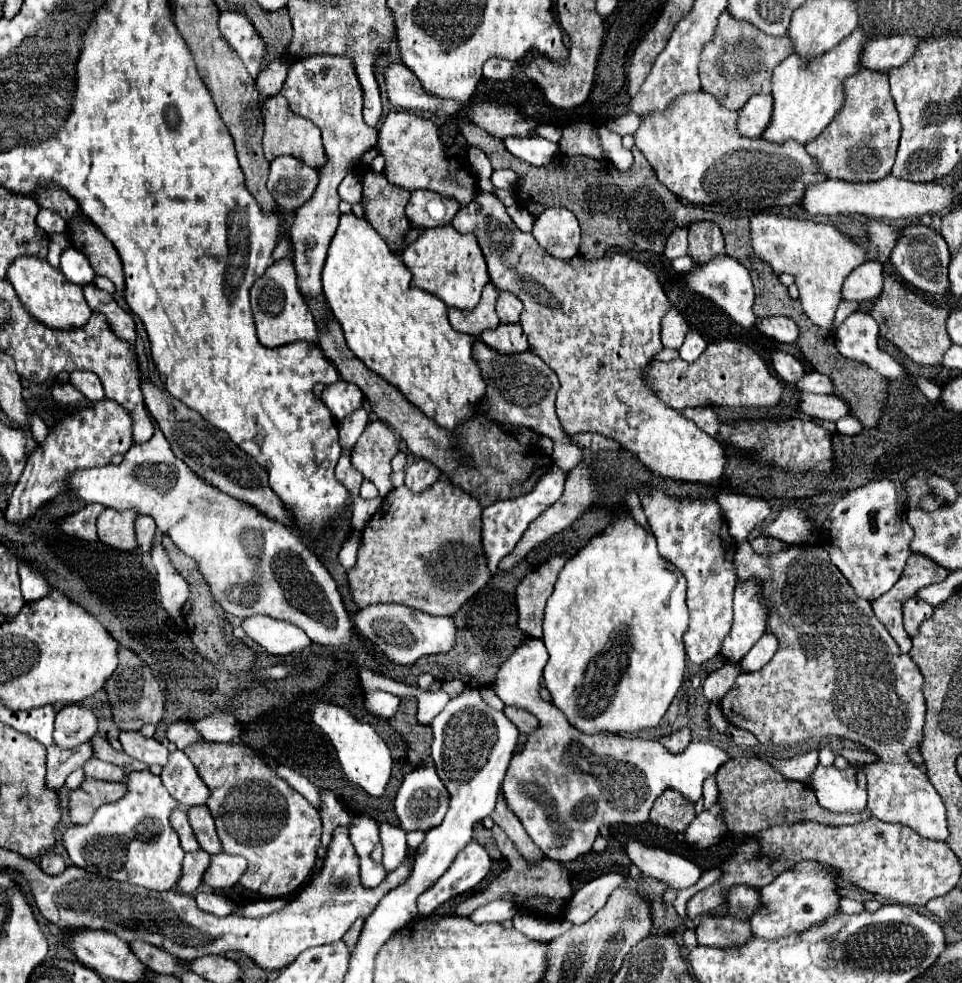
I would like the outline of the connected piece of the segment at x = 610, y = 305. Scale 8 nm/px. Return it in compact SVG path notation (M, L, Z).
M477 191L473 201L459 209L451 225L459 233L473 233L477 237L495 287L513 293L523 303L521 327L529 337L531 351L539 355L561 381L557 393L557 419L567 435L591 431L611 437L621 443L623 449L635 453L657 477L707 485L723 481L727 457L719 441L703 433L693 421L681 417L669 405L661 403L647 383L643 383L643 371L653 361L653 355L663 349L659 323L671 307L653 271L627 255L613 255L597 261L587 261L577 255L567 263L559 261L539 247L531 233L519 231L507 215L505 205L485 191Z

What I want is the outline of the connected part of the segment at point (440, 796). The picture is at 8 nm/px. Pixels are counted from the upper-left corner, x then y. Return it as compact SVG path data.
M417 767L413 773L405 775L401 789L395 797L395 813L399 819L399 827L403 831L423 831L427 833L429 829L437 827L445 813L447 813L447 805L449 805L449 793L445 789L445 785L441 783L441 779L437 777L433 767Z

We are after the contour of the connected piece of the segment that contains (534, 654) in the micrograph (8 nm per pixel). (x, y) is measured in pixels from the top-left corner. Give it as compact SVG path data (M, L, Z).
M527 639L523 645L515 647L515 653L499 667L499 673L495 677L495 693L505 705L517 705L527 711L531 711L539 719L539 729L531 733L531 739L527 739L521 753L517 753L511 759L511 765L507 769L507 777L503 781L503 793L509 803L509 807L515 811L519 821L523 823L523 829L533 839L533 843L543 849L545 857L555 859L559 863L575 861L577 857L591 851L595 837L601 831L601 825L605 827L617 827L617 825L637 825L645 823L649 819L649 809L653 807L653 801L665 791L665 789L677 789L693 803L699 801L703 793L703 781L717 773L717 769L729 761L729 755L721 751L719 747L703 741L691 741L683 753L675 755L661 743L647 745L647 741L637 737L617 737L617 735L585 735L573 729L565 715L559 713L551 703L545 703L539 697L539 683L543 675L543 667L547 663L549 655L541 639Z

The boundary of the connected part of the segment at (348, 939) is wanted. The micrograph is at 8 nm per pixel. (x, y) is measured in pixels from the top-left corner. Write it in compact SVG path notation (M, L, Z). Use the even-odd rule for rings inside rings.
M359 918L355 921L355 925L345 933L345 937L343 937L343 941L349 945L347 949L349 949L349 953L351 953L351 949L355 949L355 945L357 945L357 941L359 941L359 933L361 933L361 929L363 929L363 918Z

